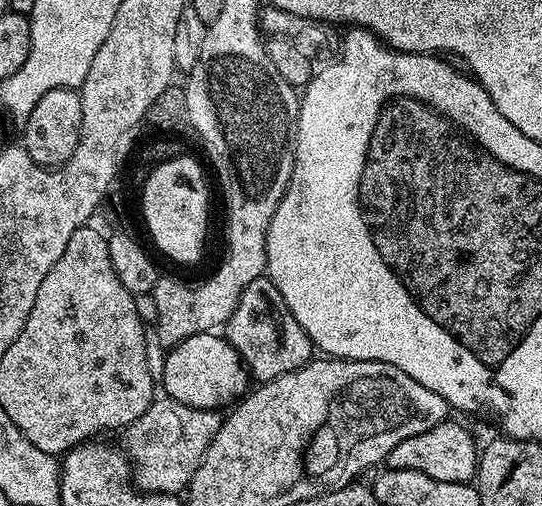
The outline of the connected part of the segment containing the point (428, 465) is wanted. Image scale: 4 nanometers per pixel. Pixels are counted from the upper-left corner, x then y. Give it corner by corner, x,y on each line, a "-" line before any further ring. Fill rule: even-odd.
447,418
432,426
432,430
424,430
424,434
412,434
412,438
404,438
404,442
392,446
384,464
386,468
428,474
428,478
436,478
436,482
469,484
475,479
479,455
480,444
474,441
473,434
464,425
457,424
454,418

